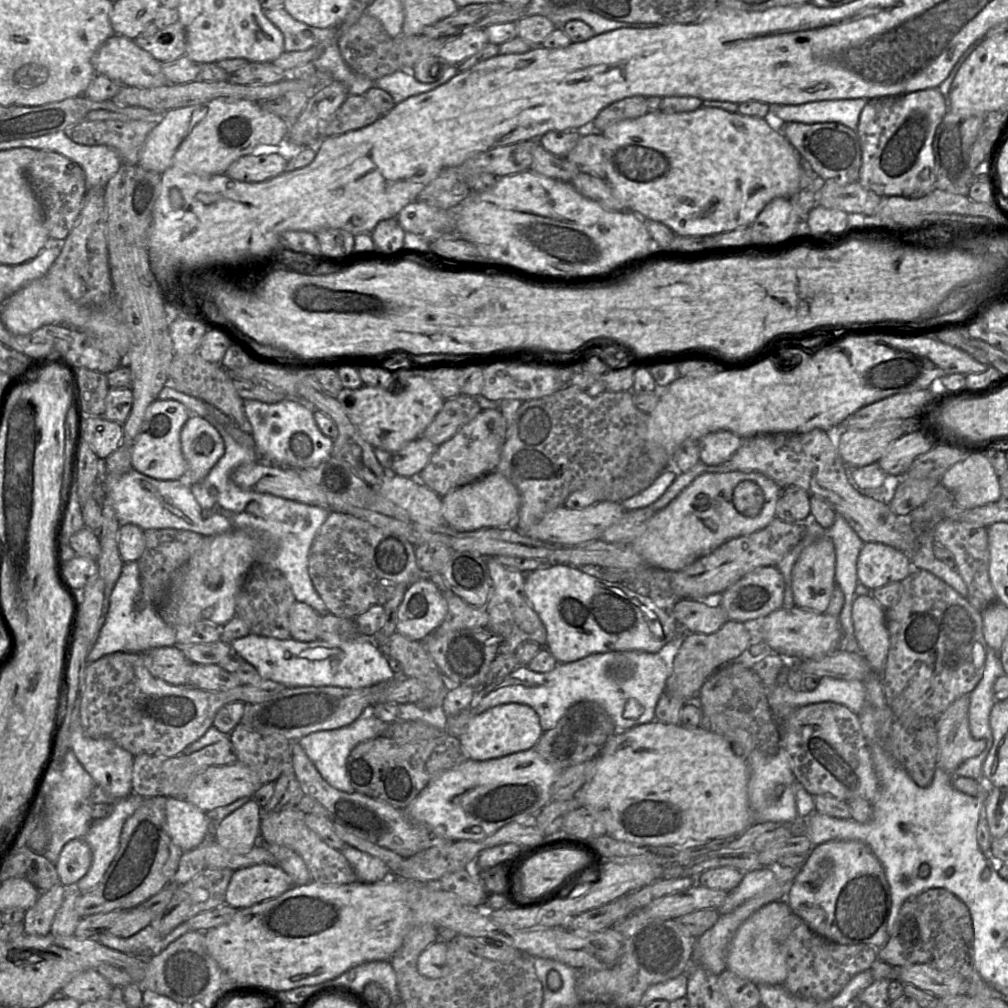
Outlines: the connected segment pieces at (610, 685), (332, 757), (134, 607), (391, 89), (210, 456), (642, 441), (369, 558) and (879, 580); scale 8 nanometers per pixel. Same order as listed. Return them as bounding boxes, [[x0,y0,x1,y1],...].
[[398,651,671,736],[298,711,390,793],[87,563,176,664],[375,65,458,104],[180,415,225,485],[495,385,668,531],[309,511,426,619],[857,542,912,591]]

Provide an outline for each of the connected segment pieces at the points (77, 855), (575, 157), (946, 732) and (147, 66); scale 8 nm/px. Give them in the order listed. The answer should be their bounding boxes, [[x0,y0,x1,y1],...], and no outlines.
[[55,838,92,888],[566,133,605,178],[935,694,985,774],[91,34,172,88]]

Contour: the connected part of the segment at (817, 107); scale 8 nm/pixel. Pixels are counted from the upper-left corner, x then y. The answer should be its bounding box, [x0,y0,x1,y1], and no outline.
[770,99,871,131]

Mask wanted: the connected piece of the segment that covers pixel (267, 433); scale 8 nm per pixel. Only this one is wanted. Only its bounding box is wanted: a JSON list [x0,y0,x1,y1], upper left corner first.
[244,399,334,469]

